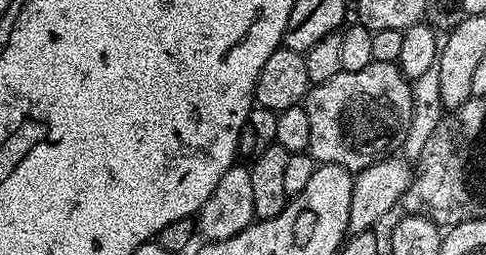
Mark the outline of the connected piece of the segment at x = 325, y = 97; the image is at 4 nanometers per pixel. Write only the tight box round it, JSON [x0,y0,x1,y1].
[306,62,416,173]

